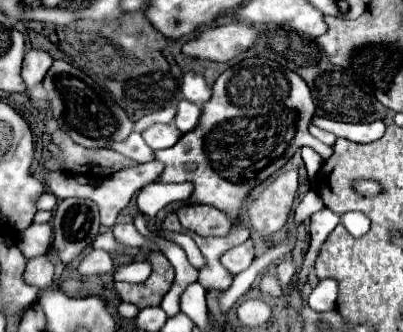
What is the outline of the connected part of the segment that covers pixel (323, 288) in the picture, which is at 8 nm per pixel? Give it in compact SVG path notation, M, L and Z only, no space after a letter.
M335 279L319 281L319 285L309 295L309 301L325 301L325 311L333 311L337 301L337 281Z

